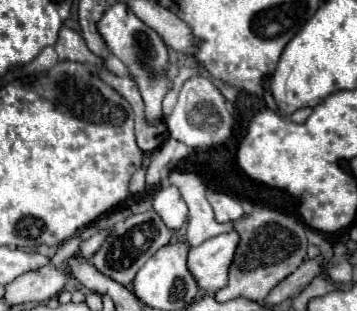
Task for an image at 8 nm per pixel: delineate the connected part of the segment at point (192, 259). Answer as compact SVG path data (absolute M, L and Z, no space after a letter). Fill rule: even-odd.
M232 231L226 235L212 237L198 247L190 247L188 269L200 289L214 293L222 289L222 285L226 285L236 245L238 245L238 233Z

